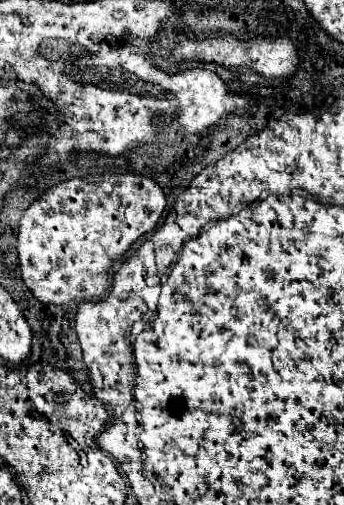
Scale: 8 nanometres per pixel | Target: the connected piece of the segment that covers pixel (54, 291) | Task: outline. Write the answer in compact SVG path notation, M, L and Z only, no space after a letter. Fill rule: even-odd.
M101 174L57 184L49 188L39 200L35 200L19 222L17 252L21 278L33 296L43 304L65 304L69 300L99 298L109 286L107 272L111 262L121 258L139 236L151 232L163 210L165 196L161 186L141 174Z

